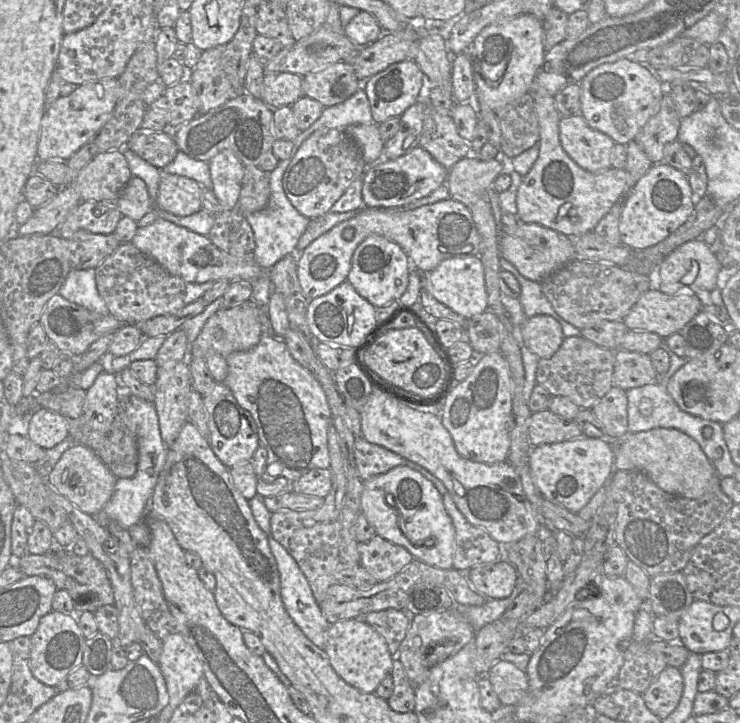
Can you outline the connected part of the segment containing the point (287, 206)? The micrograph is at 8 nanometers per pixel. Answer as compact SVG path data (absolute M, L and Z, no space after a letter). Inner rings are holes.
M292 152L290 157L280 160L277 167L269 173L271 195L267 207L244 215L255 237L254 259L264 270L269 270L281 259L296 252L298 242L311 221L292 205L283 188L283 176L295 155Z

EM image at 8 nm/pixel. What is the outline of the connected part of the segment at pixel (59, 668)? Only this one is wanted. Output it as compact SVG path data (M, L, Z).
M51 610L44 615L33 633L30 644L30 669L40 682L55 687L65 677L82 665L85 637L78 624L75 610L59 612Z

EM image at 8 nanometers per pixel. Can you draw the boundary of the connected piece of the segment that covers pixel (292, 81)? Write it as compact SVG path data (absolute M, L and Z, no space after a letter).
M266 73L262 89L262 101L272 109L292 106L304 96L302 81L303 77L295 73Z

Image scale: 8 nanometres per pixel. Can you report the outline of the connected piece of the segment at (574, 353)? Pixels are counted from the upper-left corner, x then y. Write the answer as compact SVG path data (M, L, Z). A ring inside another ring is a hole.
M582 336L567 337L551 358L539 360L536 382L553 397L564 396L581 409L591 409L613 386L614 353Z

